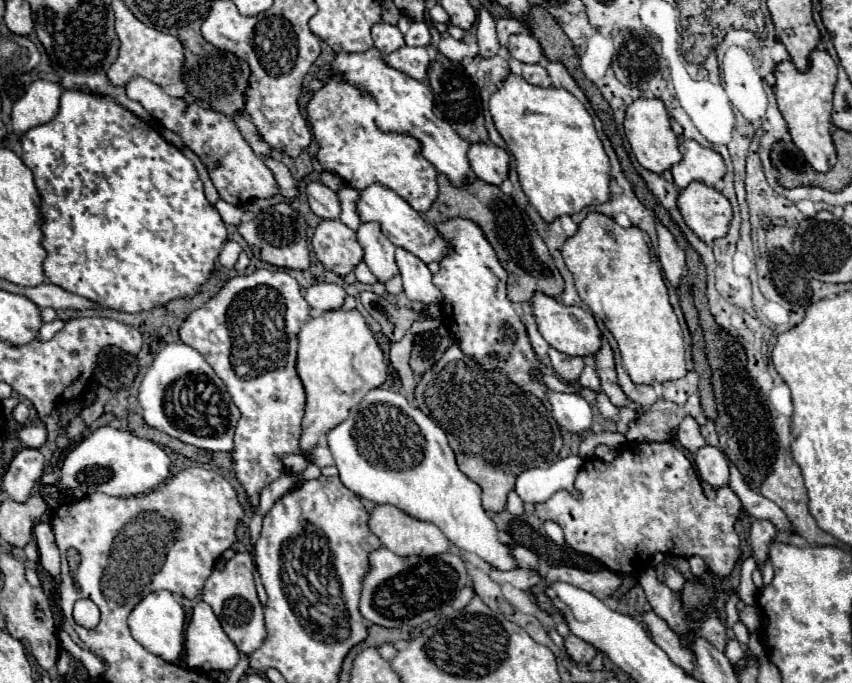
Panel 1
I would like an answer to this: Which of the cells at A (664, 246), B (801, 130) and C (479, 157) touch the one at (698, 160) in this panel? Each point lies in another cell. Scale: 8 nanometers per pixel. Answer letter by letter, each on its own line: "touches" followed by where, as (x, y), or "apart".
A: apart
B: apart
C: apart

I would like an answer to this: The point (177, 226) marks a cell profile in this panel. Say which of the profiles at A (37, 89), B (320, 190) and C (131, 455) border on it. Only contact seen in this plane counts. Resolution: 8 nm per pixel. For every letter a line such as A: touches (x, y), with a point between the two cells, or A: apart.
A: touches (50, 119)
B: apart
C: apart

